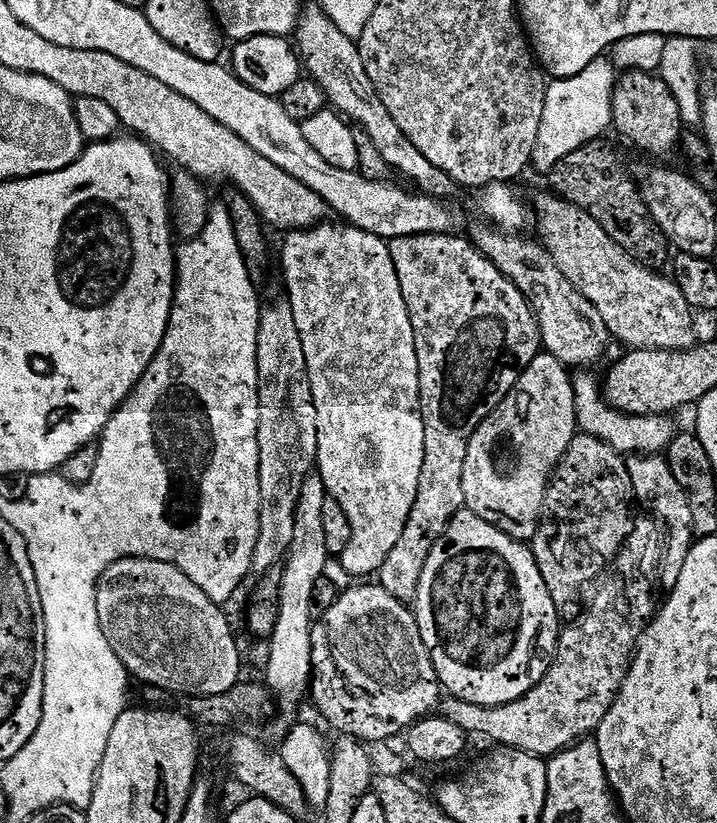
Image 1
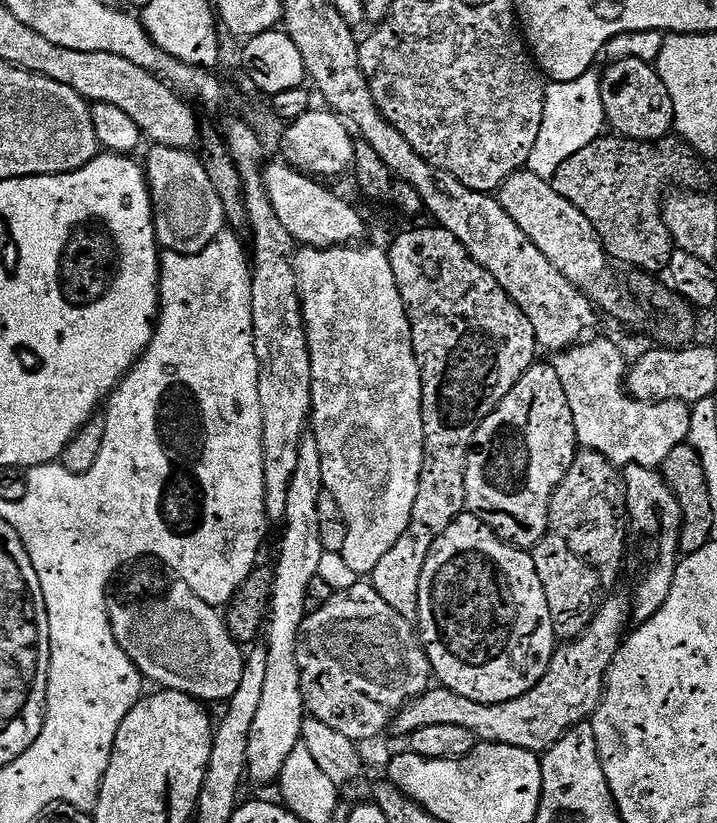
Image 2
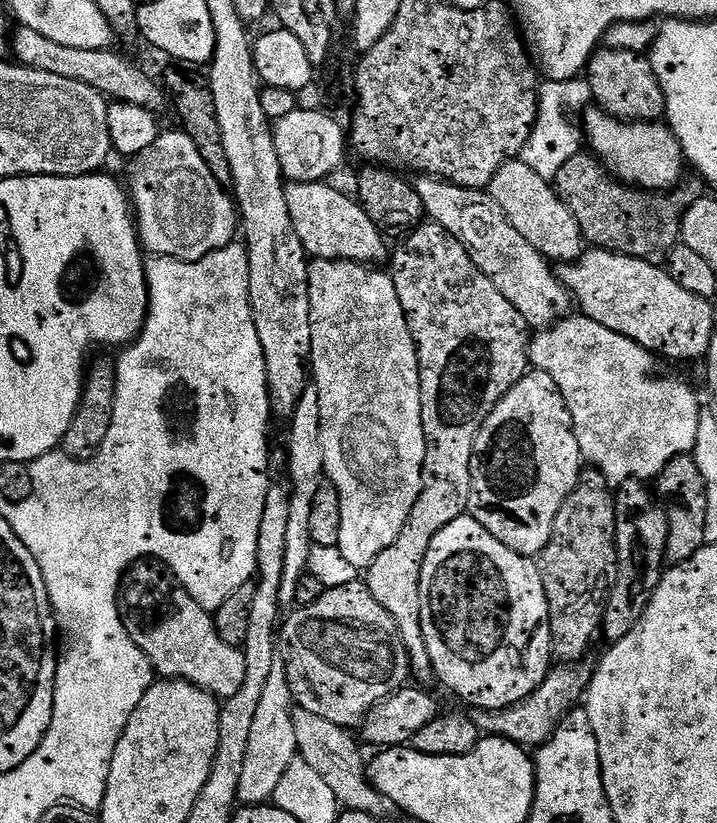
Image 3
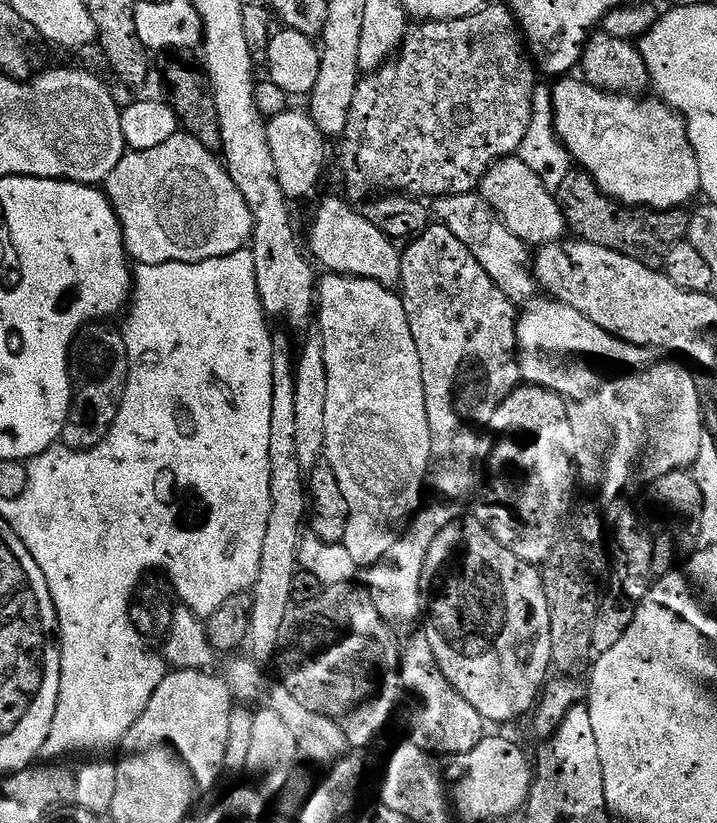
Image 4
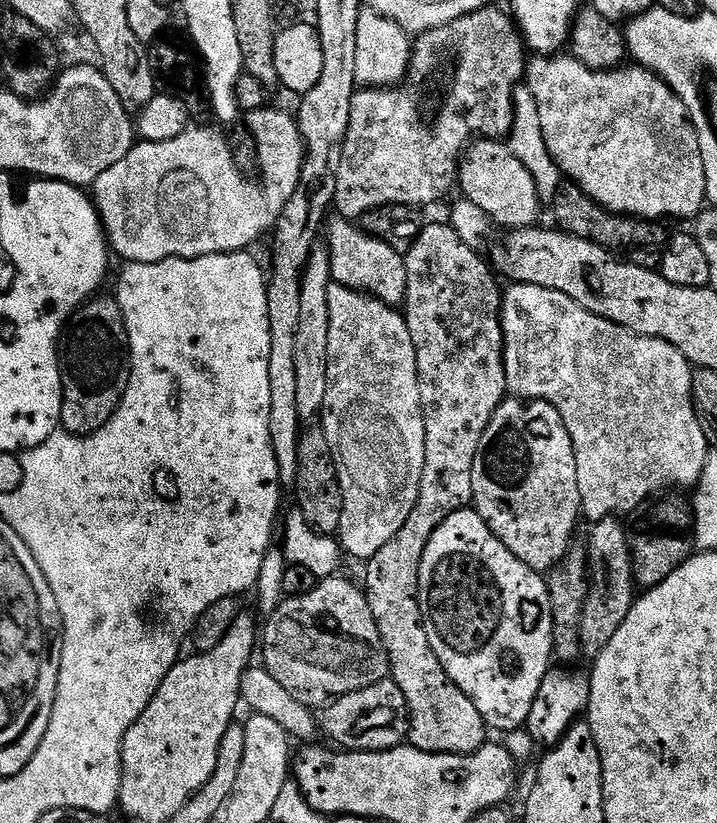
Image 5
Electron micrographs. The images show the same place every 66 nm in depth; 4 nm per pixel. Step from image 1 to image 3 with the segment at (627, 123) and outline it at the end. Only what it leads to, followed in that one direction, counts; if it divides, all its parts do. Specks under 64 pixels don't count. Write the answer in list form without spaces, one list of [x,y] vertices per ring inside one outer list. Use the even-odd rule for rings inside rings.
[[[601,46],[588,61],[586,79],[592,87],[593,101],[617,120],[656,122],[665,115],[664,90],[647,55]]]

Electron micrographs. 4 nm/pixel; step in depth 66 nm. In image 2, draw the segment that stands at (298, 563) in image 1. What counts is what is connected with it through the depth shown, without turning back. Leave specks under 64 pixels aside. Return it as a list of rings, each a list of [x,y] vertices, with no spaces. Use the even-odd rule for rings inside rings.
[[[305,434],[302,438],[302,446],[298,450],[298,470],[294,470],[294,482],[290,484],[290,494],[286,500],[286,514],[283,518],[284,537],[280,540],[280,561],[274,564],[276,577],[274,578],[274,590],[272,591],[272,611],[266,625],[266,682],[262,689],[262,702],[258,705],[258,714],[254,718],[254,726],[250,726],[250,746],[248,747],[248,771],[249,781],[256,784],[275,785],[282,774],[282,766],[286,766],[286,758],[302,742],[302,726],[306,719],[306,709],[302,690],[300,689],[300,671],[296,661],[296,643],[300,627],[306,613],[309,611],[308,591],[320,572],[320,563],[326,559],[326,553],[322,546],[322,534],[318,530],[318,498],[326,491],[322,482],[322,454],[318,450],[318,442],[315,436]]]

